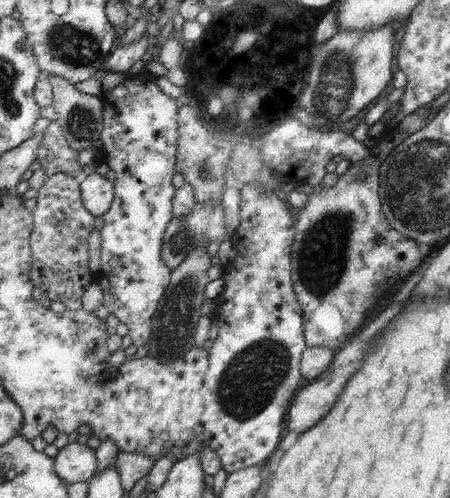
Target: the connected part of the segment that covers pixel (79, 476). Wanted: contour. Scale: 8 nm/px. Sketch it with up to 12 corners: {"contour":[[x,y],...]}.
{"contour":[[69,443],[54,459],[65,482],[87,482],[97,474],[97,454]]}

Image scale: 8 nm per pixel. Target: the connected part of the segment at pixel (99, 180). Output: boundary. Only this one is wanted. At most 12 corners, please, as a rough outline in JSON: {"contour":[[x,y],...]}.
{"contour":[[91,173],[81,180],[83,202],[105,216],[115,200],[111,175]]}

